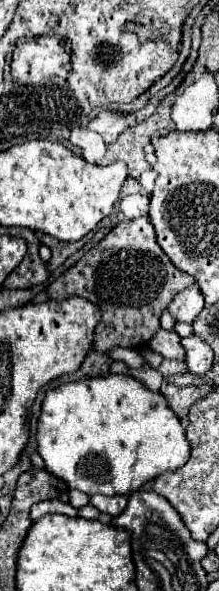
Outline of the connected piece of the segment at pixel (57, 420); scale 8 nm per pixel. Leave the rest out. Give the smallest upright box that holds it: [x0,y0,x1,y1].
[37,375,191,497]

